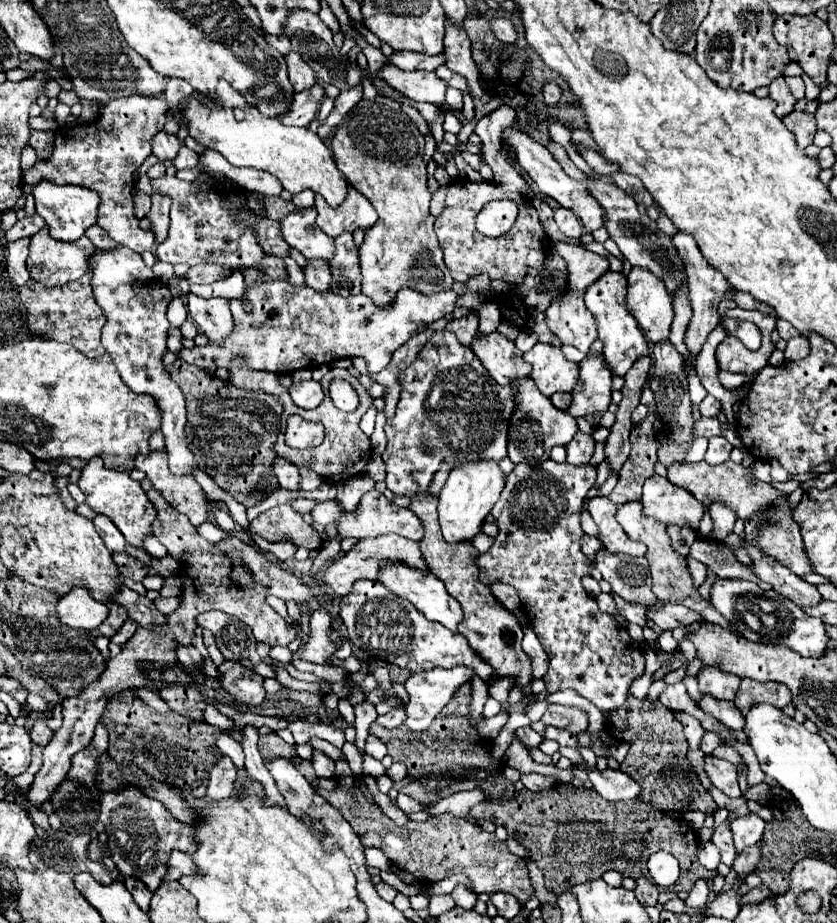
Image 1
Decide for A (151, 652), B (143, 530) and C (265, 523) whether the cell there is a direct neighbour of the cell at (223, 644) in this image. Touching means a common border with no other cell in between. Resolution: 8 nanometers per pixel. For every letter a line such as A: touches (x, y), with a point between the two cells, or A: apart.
A: touches (228, 614)
B: apart
C: apart

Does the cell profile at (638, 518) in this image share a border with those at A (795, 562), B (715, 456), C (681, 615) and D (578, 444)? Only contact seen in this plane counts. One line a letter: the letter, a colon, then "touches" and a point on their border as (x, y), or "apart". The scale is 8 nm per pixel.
A: apart
B: apart
C: touches (687, 606)
D: apart

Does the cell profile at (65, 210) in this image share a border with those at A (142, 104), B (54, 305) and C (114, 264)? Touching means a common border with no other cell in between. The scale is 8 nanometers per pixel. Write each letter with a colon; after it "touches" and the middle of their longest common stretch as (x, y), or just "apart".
A: touches (95, 192)
B: apart
C: apart

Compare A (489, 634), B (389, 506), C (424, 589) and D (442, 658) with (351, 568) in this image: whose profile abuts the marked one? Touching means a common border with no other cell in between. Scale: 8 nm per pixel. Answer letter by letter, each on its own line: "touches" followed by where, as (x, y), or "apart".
A: touches (422, 556)
B: touches (387, 533)
C: touches (399, 561)
D: touches (357, 581)

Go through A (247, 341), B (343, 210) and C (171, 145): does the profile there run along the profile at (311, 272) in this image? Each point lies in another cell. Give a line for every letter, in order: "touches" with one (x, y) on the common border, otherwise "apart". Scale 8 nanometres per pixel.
A: touches (315, 289)
B: apart
C: apart

